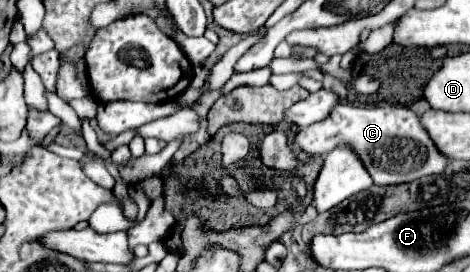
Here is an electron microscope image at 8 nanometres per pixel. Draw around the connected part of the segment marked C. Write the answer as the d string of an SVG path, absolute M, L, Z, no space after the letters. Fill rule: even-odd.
M340 103L340 106L334 108L332 116L328 116L328 120L302 128L296 134L296 144L310 156L322 156L322 154L330 152L336 144L352 144L360 152L360 158L364 160L364 166L368 168L374 184L380 184L380 186L402 184L408 180L418 180L422 176L430 176L430 174L442 174L446 170L446 166L450 164L450 160L436 148L436 144L432 142L426 128L420 124L420 116L409 106L402 104L385 103L383 106L375 106L375 108L363 108L356 103Z

